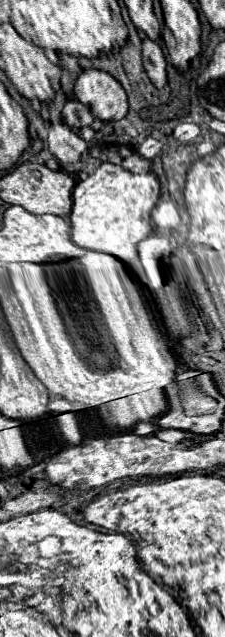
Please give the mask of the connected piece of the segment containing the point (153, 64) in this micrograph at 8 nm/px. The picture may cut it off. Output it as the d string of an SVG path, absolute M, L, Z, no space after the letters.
M143 39L143 67L157 89L163 89L167 85L167 61L163 49L151 39Z

